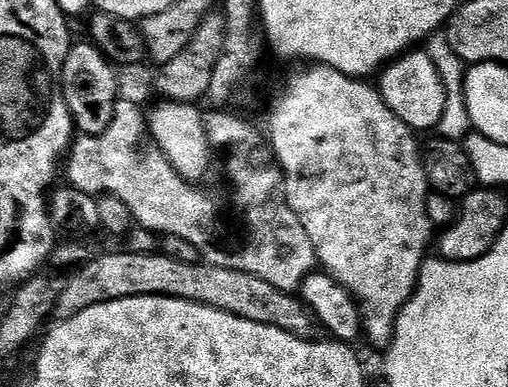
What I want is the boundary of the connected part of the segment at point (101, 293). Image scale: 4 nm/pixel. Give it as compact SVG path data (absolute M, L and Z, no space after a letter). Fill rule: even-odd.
M119 249L111 255L102 255L99 259L97 256L83 263L63 282L56 304L56 315L59 320L70 319L92 305L145 295L163 295L203 303L212 309L244 317L244 321L256 321L260 325L284 329L284 333L292 333L292 337L319 338L319 321L297 294L276 289L276 285L268 285L268 281L252 277L252 273L240 273L240 269L224 269L205 261L185 263L158 251L132 253Z

